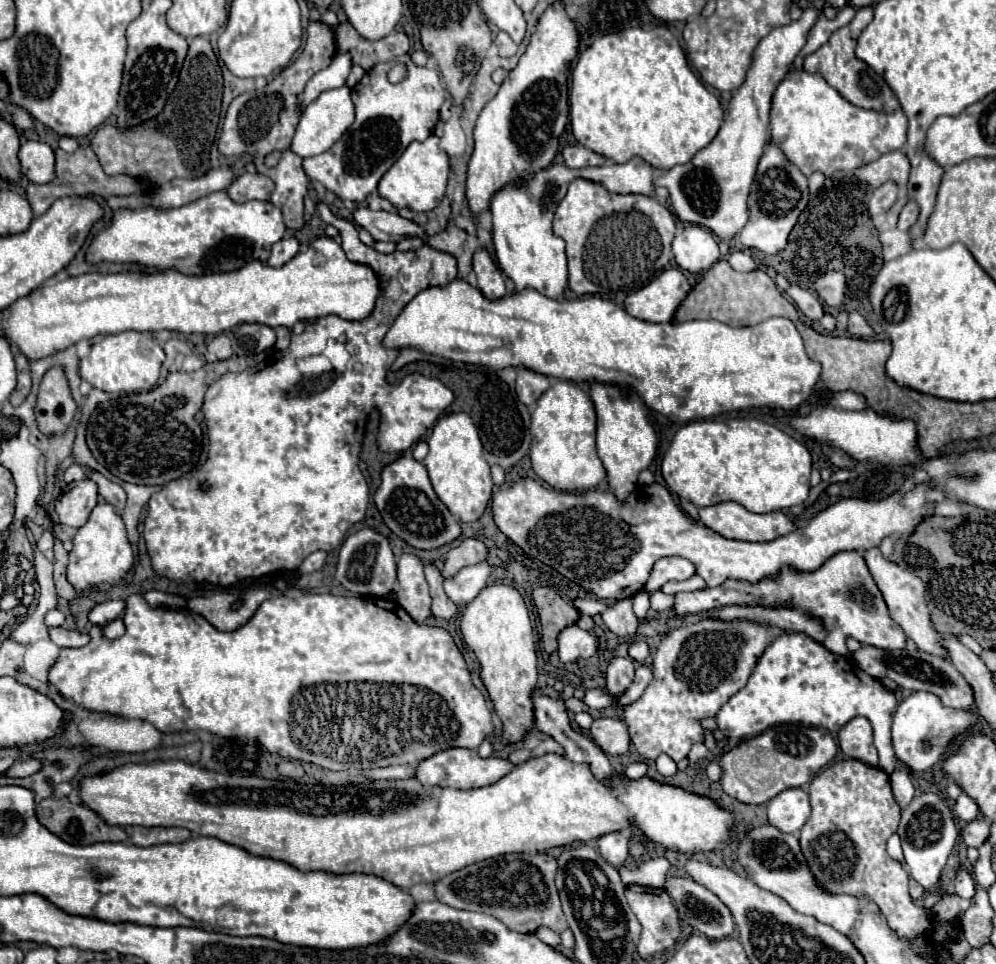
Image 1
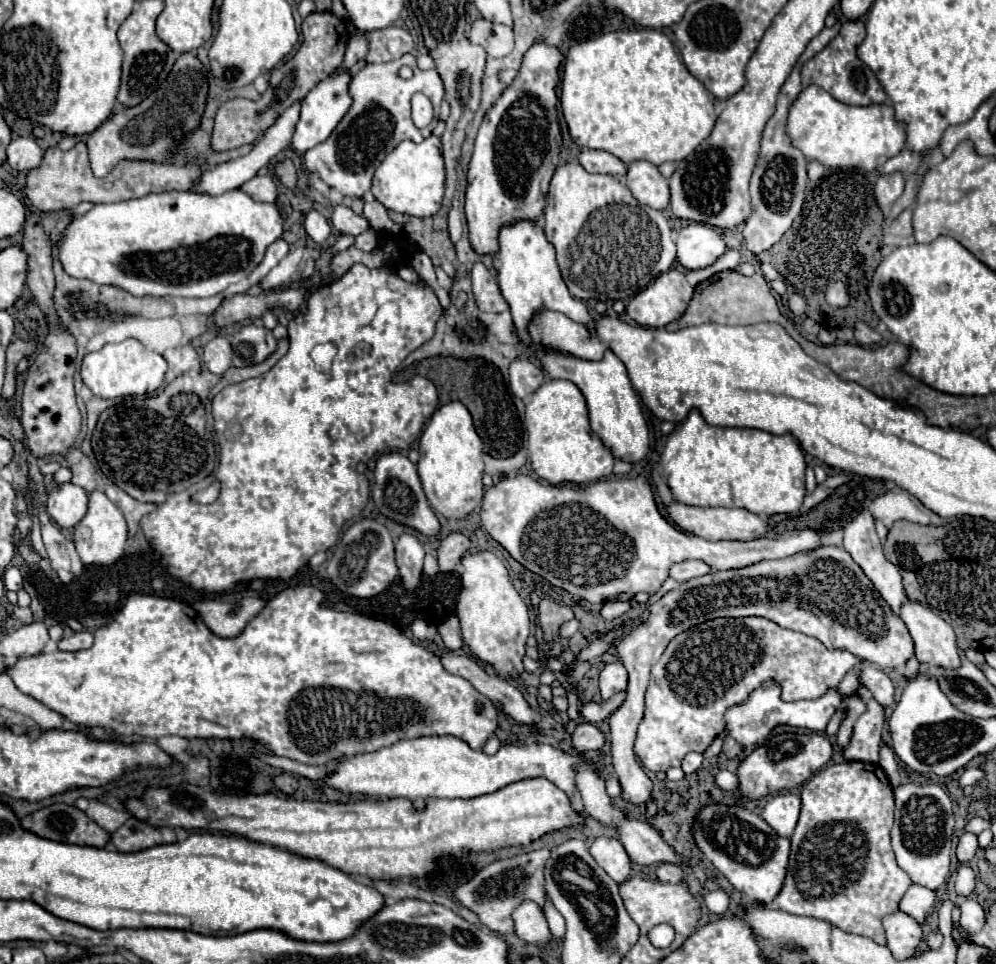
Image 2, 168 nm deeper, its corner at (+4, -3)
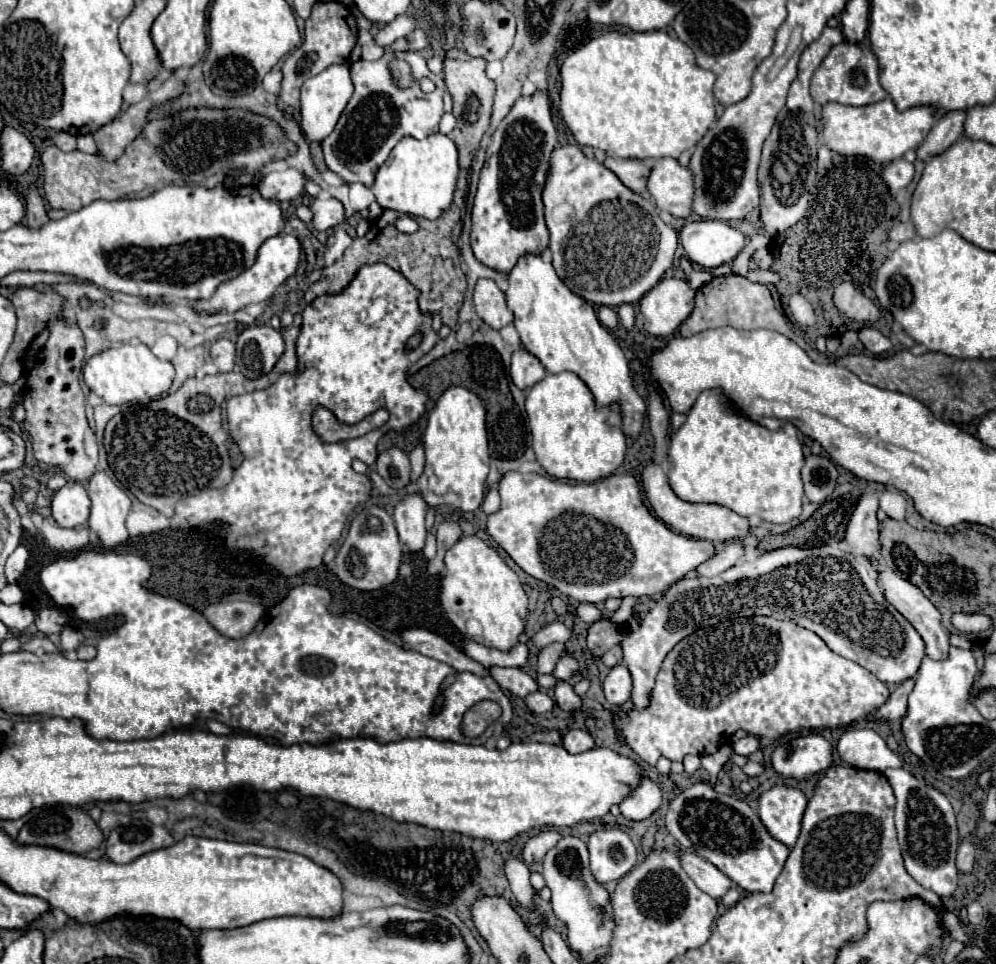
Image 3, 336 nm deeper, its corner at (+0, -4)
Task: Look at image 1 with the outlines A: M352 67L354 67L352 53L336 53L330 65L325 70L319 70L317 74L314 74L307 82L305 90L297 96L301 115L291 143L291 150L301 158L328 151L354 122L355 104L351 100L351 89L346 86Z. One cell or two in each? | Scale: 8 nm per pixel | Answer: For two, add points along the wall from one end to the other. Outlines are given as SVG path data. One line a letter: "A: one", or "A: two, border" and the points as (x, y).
A: two, border (345, 85), (325, 89), (301, 111)

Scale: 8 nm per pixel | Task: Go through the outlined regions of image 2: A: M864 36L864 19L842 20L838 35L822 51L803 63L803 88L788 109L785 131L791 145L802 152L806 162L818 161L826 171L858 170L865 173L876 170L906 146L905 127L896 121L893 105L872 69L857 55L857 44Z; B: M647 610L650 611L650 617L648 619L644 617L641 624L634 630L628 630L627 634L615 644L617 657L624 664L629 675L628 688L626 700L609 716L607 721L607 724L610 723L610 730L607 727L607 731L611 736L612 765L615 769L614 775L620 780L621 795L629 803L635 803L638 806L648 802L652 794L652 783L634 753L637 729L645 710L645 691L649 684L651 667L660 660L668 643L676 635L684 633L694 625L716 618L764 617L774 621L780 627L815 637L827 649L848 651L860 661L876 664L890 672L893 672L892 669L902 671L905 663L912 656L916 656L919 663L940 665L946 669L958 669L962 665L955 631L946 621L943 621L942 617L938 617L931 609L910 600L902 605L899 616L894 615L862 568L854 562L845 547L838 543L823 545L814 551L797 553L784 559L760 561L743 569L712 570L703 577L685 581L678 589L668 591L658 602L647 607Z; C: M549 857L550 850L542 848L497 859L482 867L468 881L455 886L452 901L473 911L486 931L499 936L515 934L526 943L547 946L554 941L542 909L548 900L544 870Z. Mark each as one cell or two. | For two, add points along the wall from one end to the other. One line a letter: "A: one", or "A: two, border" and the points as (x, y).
A: two, border (803, 88), (810, 84), (817, 84), (835, 98), (852, 105), (887, 102)
B: two, border (899, 616), (911, 636), (915, 655)
C: two, border (541, 909), (531, 900), (524, 900), (512, 913), (515, 933)

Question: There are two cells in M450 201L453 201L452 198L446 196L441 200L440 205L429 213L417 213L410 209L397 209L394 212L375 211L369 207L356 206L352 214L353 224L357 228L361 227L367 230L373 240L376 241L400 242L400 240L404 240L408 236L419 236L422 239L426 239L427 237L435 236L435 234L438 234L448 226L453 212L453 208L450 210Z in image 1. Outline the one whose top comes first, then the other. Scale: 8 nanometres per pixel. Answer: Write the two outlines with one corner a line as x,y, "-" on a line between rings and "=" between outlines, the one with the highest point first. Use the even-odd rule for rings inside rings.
445,197
441,200
440,205
436,206
431,212
417,213
410,209
397,209
397,213
421,226
424,230
425,237
435,236
441,230
444,230
449,223
453,208
450,210
450,201
452,198
=
356,206
352,218
353,224
357,228
361,227
367,230
376,241
400,242
408,236
419,236
426,239
421,226
402,218
397,211
375,211
369,207

